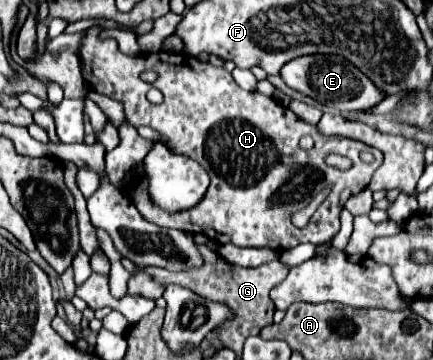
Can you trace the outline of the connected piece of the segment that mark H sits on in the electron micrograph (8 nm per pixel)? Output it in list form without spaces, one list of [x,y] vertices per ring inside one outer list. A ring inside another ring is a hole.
[[[93,26],[93,28],[85,30],[85,36],[81,40],[79,58],[81,58],[85,82],[87,82],[87,70],[89,70],[89,76],[91,76],[89,86],[99,94],[105,94],[113,100],[123,102],[125,116],[127,116],[129,124],[133,124],[135,128],[137,126],[153,128],[155,132],[161,134],[161,142],[173,154],[183,154],[187,158],[197,160],[211,176],[211,184],[209,184],[207,194],[203,196],[203,202],[199,202],[199,206],[193,206],[191,210],[183,210],[183,212],[175,212],[175,214],[167,214],[167,210],[159,210],[159,206],[157,208],[153,206],[151,194],[147,194],[147,178],[133,182],[129,188],[129,194],[143,218],[147,218],[149,222],[153,222],[157,226],[177,228],[177,230],[185,230],[189,234],[205,234],[215,244],[231,242],[235,246],[273,248],[277,252],[295,248],[305,242],[323,244],[323,242],[331,240],[335,236],[335,232],[339,232],[339,212],[341,212],[345,200],[349,196],[361,192],[363,188],[367,188],[373,172],[383,162],[383,154],[377,148],[371,148],[353,138],[335,138],[335,136],[325,138],[323,134],[319,134],[317,126],[303,122],[293,110],[281,106],[275,98],[265,96],[257,90],[247,92],[247,90],[239,88],[235,84],[233,76],[225,68],[217,68],[209,62],[201,62],[199,58],[189,56],[185,52],[169,54],[169,52],[161,50],[155,54],[141,52],[137,56],[127,56],[127,54],[119,52],[117,42],[113,38],[99,38],[101,32],[103,30],[99,26]],[[145,70],[157,72],[157,80],[153,84],[147,84],[139,78],[141,72],[145,72]],[[151,88],[161,90],[161,94],[163,94],[161,104],[151,104],[147,100],[147,92]],[[305,134],[313,136],[313,140],[315,140],[315,146],[311,150],[301,150],[301,146],[299,146],[299,140]],[[361,150],[369,150],[375,156],[375,160],[371,164],[361,162],[361,158],[359,158]],[[329,154],[349,156],[353,160],[353,166],[349,170],[337,170],[337,168],[325,164],[325,158]],[[327,186],[331,186],[331,192],[323,200],[323,204],[317,208],[317,212],[311,216],[309,224],[305,228],[295,228],[291,224],[291,214],[305,208]]]

